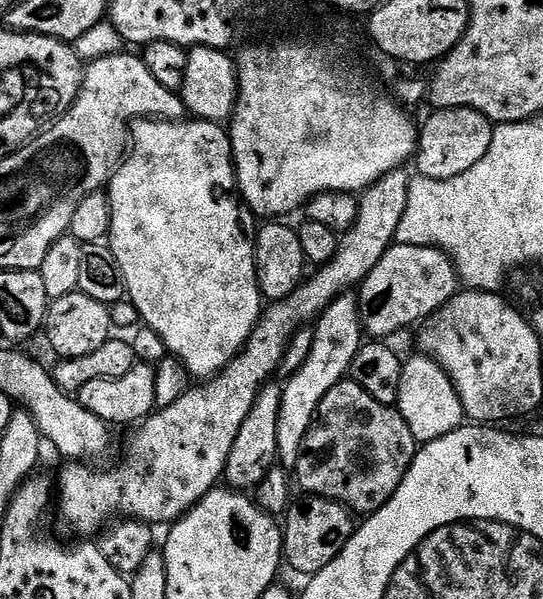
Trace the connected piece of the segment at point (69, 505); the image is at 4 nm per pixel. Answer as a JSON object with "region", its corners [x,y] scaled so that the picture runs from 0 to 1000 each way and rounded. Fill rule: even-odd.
{"region":[[[744,282],[722,284],[713,294],[696,297],[685,311],[672,316],[657,341],[657,371],[645,384],[626,392],[621,419],[611,434],[589,446],[576,466],[571,462],[556,469],[541,491],[529,494],[519,504],[501,506],[486,519],[473,546],[466,549],[466,559],[451,569],[448,583],[414,609],[400,629],[383,633],[376,641],[357,643],[343,651],[337,661],[330,661],[322,674],[295,679],[258,706],[243,720],[247,725],[239,728],[238,746],[230,751],[230,773],[217,785],[171,785],[179,781],[164,775],[120,775],[112,785],[109,831],[112,825],[112,858],[131,883],[144,885],[149,895],[171,895],[195,873],[217,861],[252,865],[258,871],[276,875],[317,875],[409,803],[435,723],[440,721],[448,701],[455,699],[455,691],[462,688],[481,646],[497,636],[495,624],[506,623],[510,611],[514,618],[519,609],[532,566],[551,548],[575,539],[622,494],[663,479],[683,447],[691,447],[691,441],[705,434],[716,412],[726,409],[753,319],[755,292],[746,289]]]}

